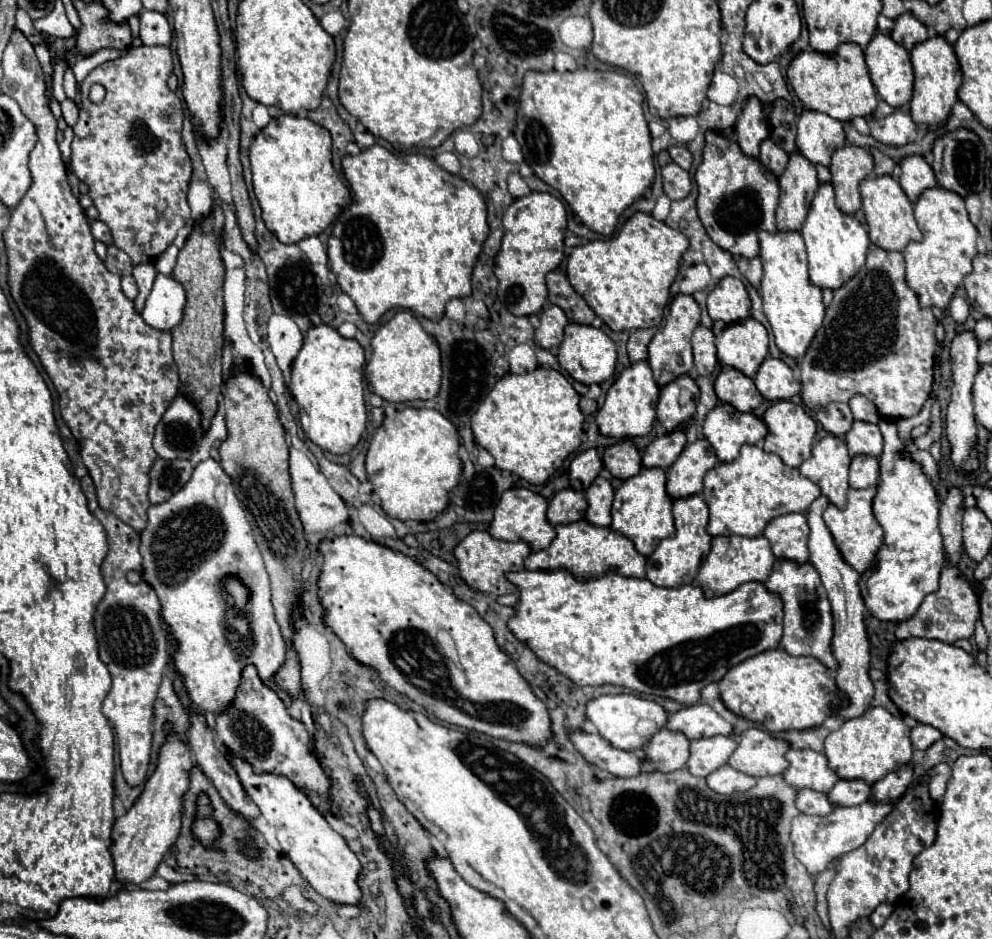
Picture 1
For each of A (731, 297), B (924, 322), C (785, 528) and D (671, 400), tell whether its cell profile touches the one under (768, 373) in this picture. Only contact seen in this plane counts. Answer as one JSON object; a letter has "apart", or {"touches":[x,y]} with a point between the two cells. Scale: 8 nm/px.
{"A":"apart","B":{"touches":[800,382]},"C":"apart","D":"apart"}

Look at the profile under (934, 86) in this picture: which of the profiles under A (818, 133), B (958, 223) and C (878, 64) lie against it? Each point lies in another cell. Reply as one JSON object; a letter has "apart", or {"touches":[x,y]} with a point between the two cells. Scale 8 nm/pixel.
{"A":"apart","B":"apart","C":{"touches":[913,77]}}

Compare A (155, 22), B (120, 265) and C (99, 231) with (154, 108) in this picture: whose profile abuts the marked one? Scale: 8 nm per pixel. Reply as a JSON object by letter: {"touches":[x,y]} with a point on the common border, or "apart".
{"A":{"touches":[154,45]},"B":{"touches":[125,253]},"C":{"touches":[108,228]}}

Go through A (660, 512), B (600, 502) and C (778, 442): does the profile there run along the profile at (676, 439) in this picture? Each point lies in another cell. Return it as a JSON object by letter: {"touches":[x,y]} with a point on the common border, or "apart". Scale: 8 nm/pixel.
{"A":{"touches":[654,466]},"B":"apart","C":"apart"}

